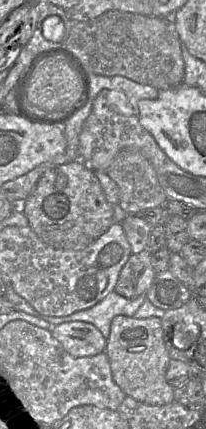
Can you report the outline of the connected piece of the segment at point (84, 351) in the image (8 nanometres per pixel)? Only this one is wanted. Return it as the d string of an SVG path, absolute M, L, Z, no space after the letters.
M69 321L54 325L51 333L73 357L94 356L105 351L107 339L92 323Z

